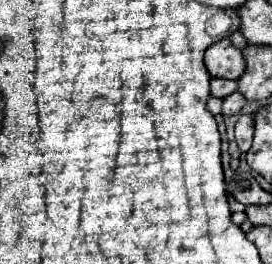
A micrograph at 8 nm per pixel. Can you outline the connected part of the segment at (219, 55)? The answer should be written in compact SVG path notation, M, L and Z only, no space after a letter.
M223 38L211 44L205 52L205 66L211 76L239 80L245 70L245 58L241 50L237 50L229 38Z

